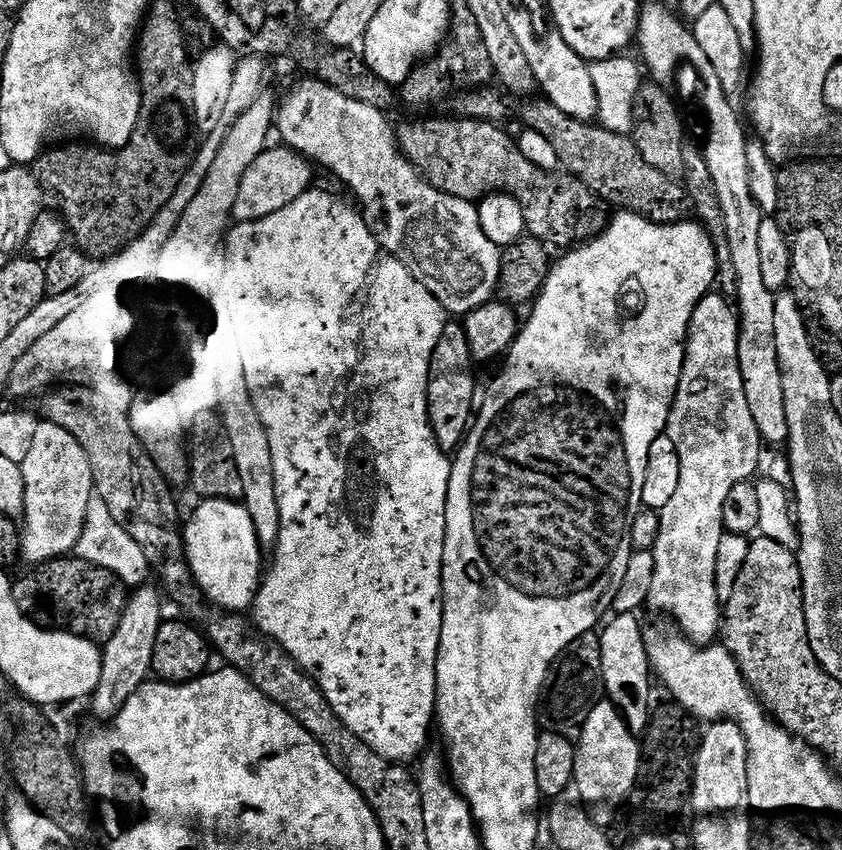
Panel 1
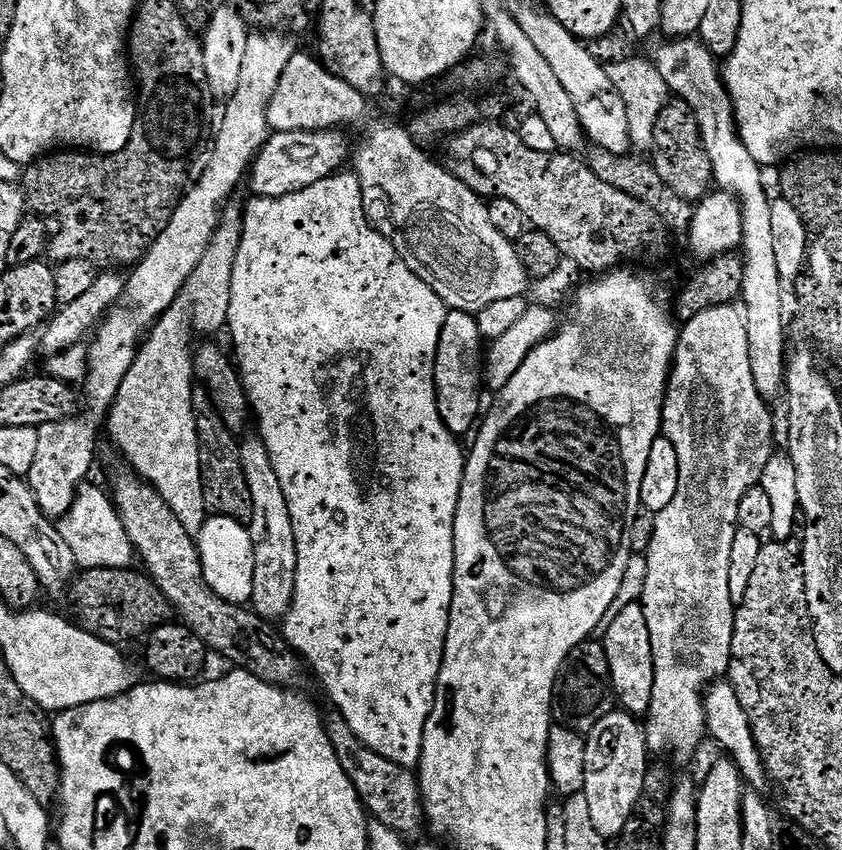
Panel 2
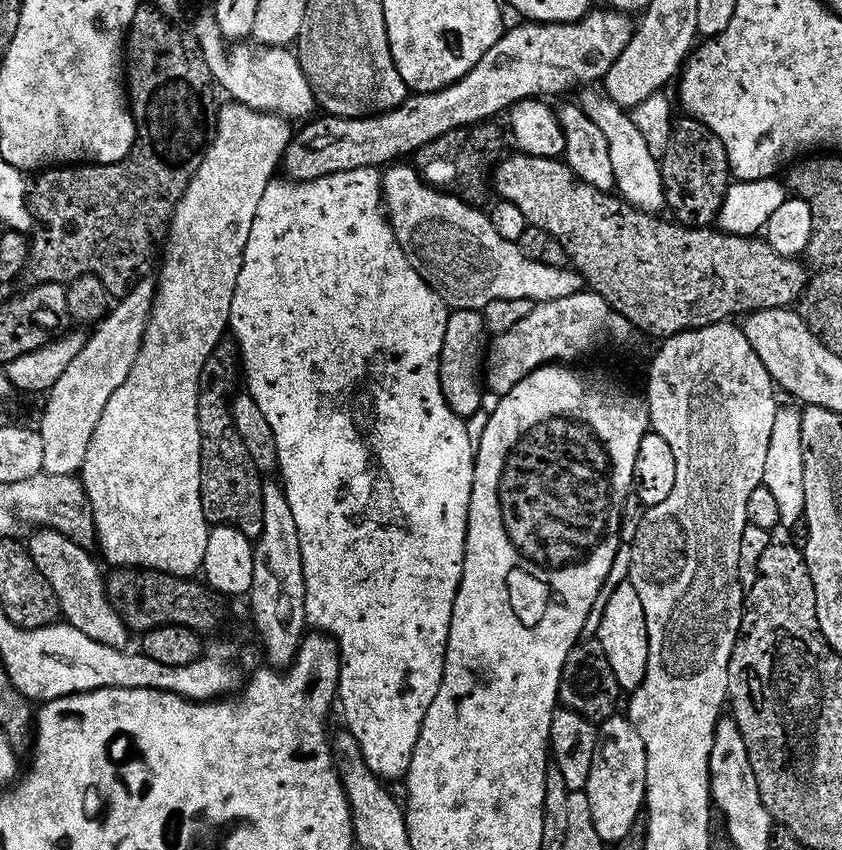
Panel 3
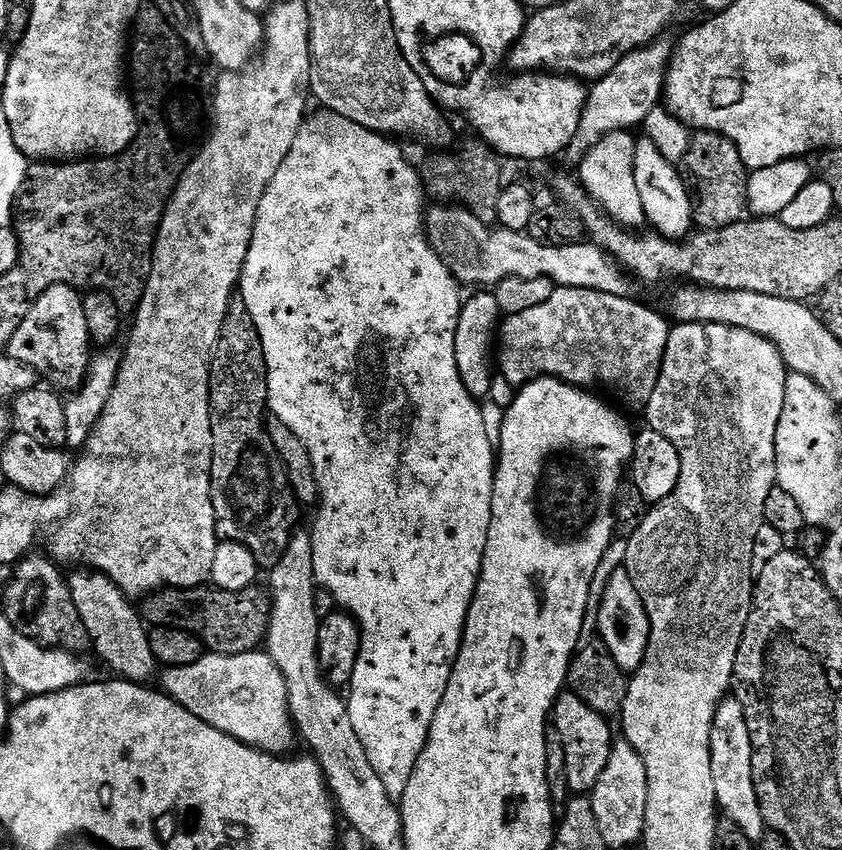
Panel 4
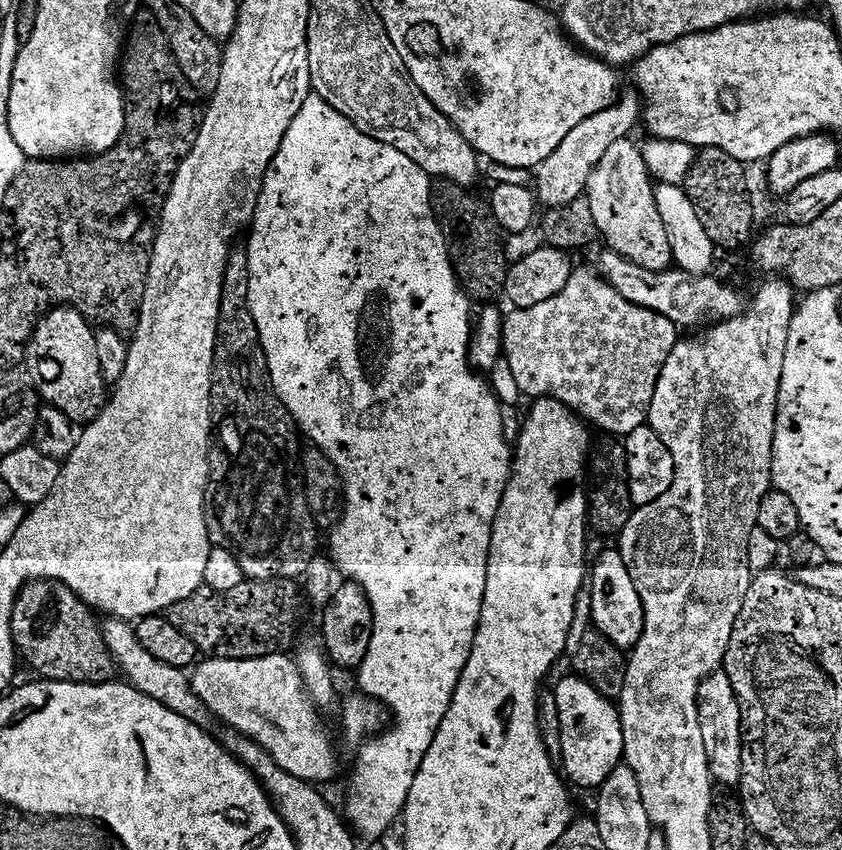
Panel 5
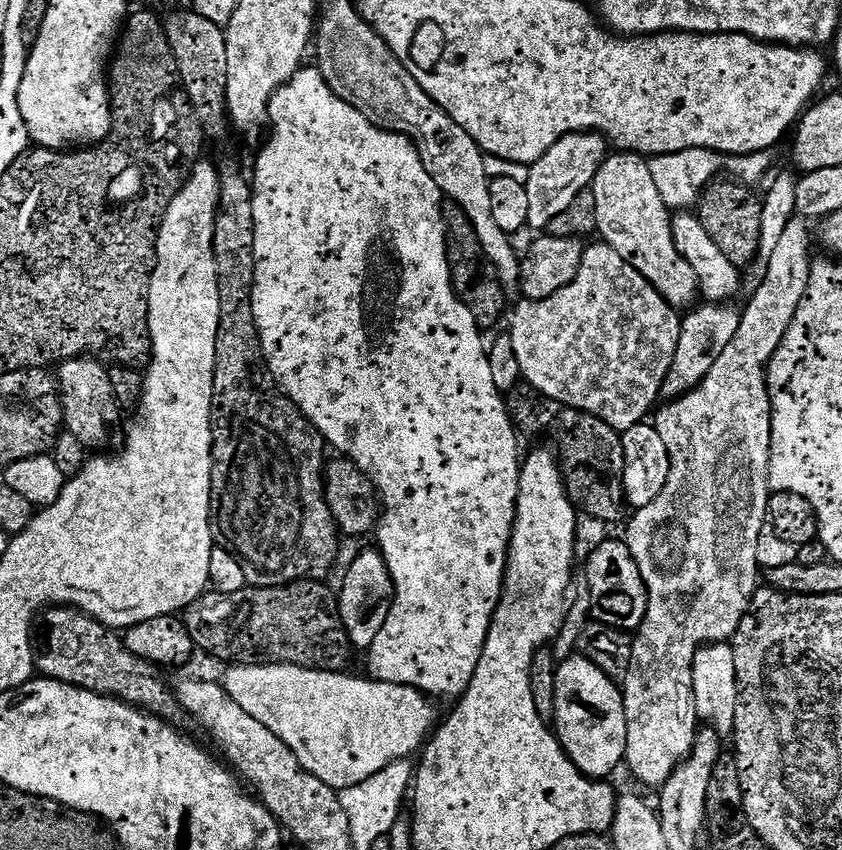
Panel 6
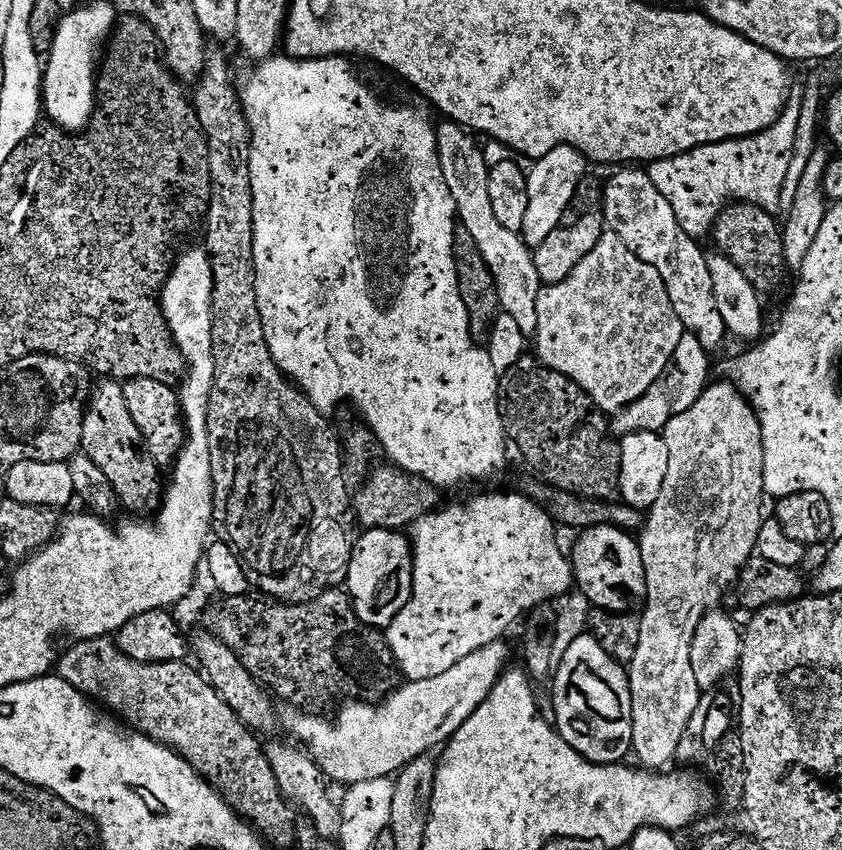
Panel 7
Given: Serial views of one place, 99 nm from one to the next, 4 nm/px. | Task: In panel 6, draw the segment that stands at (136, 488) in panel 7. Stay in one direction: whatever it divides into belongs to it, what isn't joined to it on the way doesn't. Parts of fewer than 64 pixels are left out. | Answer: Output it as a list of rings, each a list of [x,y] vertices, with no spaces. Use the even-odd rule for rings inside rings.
[[[77,358],[59,365],[60,398],[64,401],[64,428],[82,442],[86,450],[100,450],[116,432],[122,407],[111,385],[111,374],[99,359]]]

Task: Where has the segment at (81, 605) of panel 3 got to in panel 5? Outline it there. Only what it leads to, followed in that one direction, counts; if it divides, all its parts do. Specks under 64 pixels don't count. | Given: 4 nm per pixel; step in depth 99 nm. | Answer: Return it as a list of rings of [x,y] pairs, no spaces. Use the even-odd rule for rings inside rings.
[[[108,618],[103,621],[102,627],[106,646],[110,646],[110,652],[123,675],[124,672],[128,675],[125,676],[127,683],[142,694],[154,698],[154,702],[162,702],[162,706],[174,710],[174,714],[182,714],[182,718],[194,722],[199,728],[208,730],[213,727],[211,724],[214,724],[214,717],[198,698],[198,694],[192,688],[189,673],[185,669],[166,666],[166,662],[158,662],[158,658],[154,658],[154,654],[150,654],[150,650],[142,646],[135,627],[129,621]]]

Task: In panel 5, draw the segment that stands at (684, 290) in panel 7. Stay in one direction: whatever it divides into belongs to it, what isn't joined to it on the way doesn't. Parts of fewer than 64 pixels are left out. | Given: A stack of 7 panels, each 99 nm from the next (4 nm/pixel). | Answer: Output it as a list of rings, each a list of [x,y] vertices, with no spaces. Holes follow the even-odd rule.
[[[619,139],[590,176],[586,195],[601,237],[611,251],[620,253],[651,272],[668,271],[675,263],[666,227],[658,213],[655,183],[635,139]]]

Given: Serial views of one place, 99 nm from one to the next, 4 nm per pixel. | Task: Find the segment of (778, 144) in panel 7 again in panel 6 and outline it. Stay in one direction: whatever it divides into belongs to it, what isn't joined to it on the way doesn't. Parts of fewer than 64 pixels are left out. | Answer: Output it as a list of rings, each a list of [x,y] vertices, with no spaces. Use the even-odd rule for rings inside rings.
[[[695,148],[675,152],[672,155],[651,157],[648,160],[650,173],[655,185],[664,200],[664,204],[674,212],[684,212],[699,203],[701,193],[713,183],[713,180],[720,174],[722,160],[729,171],[729,175],[739,178],[743,183],[754,186],[755,183],[771,168],[772,155],[770,150],[751,152],[749,155],[730,156],[710,151],[708,148]]]

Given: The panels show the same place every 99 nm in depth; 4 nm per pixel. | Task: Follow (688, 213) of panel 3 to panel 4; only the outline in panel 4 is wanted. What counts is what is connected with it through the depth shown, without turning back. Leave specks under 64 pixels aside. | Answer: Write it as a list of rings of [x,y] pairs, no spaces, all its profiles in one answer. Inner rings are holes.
[[[697,131],[691,137],[688,153],[678,164],[678,171],[685,186],[690,190],[691,199],[694,201],[694,220],[701,229],[725,228],[731,224],[739,224],[745,219],[746,208],[742,201],[746,196],[746,169],[740,161],[734,142],[716,132]]]

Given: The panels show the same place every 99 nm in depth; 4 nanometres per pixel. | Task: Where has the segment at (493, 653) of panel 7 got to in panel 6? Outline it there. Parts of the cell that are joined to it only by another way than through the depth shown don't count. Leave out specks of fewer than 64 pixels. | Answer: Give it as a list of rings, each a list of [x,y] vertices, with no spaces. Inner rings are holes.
[[[237,664],[227,670],[222,683],[230,698],[234,698],[246,714],[262,722],[266,730],[278,734],[278,738],[294,750],[294,758],[298,758],[314,778],[322,778],[326,786],[337,790],[358,786],[358,782],[374,778],[374,774],[386,770],[386,766],[409,759],[411,752],[419,753],[438,724],[436,708],[432,705],[435,703],[425,693],[405,684],[363,680],[360,676],[348,676],[347,671],[325,672],[303,664]]]

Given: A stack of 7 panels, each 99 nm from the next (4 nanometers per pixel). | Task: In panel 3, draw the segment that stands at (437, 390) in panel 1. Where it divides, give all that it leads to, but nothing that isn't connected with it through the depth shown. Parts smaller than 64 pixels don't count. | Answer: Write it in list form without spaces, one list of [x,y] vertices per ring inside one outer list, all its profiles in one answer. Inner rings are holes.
[[[458,308],[449,313],[446,338],[443,340],[440,380],[448,405],[465,420],[471,419],[482,406],[483,372],[489,340],[490,333],[484,324],[483,313],[474,308]]]

